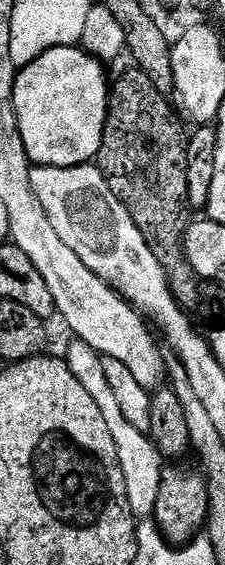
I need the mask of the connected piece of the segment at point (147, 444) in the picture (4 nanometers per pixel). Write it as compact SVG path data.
M73 340L67 353L67 361L71 372L75 372L75 380L91 392L95 404L99 404L99 412L103 412L103 420L111 428L111 436L115 440L115 448L119 452L119 464L123 468L123 480L127 484L127 500L131 504L133 517L152 519L155 512L155 500L159 500L159 480L163 469L163 459L148 434L139 432L132 424L127 424L123 412L119 408L117 398L111 392L111 384L107 384L107 375L103 373L102 357L85 342Z

